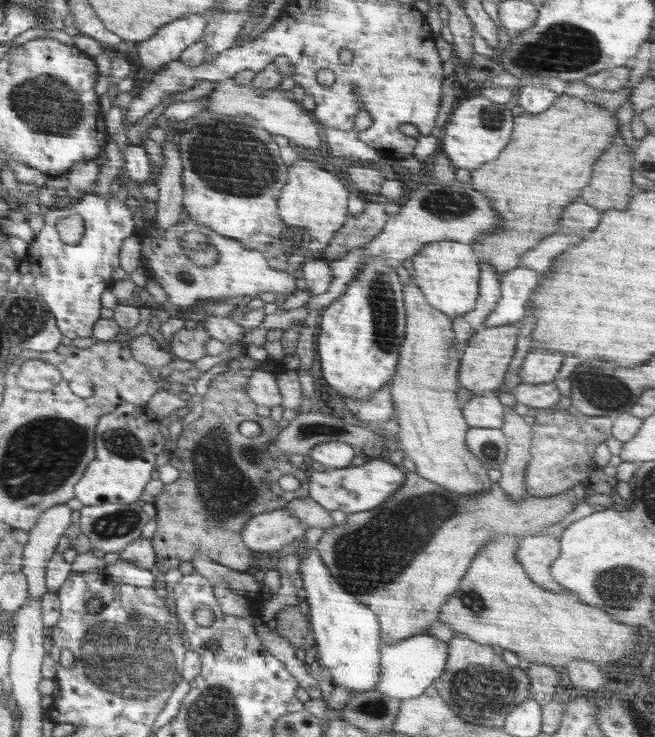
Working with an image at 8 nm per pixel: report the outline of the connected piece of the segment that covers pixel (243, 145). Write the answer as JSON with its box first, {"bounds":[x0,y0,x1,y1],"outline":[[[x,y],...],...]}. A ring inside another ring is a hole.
{"bounds":[178,118,286,252],"outline":[[[237,118],[234,121],[223,121],[221,119],[212,120],[212,124],[200,126],[200,128],[192,128],[190,132],[184,132],[179,137],[178,149],[180,150],[180,159],[182,159],[183,172],[182,183],[184,190],[183,208],[188,211],[189,218],[202,224],[213,232],[228,238],[239,240],[244,246],[249,249],[256,249],[263,252],[268,244],[273,244],[280,238],[280,232],[284,228],[282,224],[280,210],[278,209],[278,196],[280,196],[280,188],[286,185],[286,166],[278,154],[278,146],[272,142],[272,133],[264,128],[258,128],[256,124],[246,123],[242,118]]]}

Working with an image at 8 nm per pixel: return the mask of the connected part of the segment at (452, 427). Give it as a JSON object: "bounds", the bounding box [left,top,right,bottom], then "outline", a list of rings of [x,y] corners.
{"bounds":[390,278,494,495],"outline":[[[415,278],[406,283],[406,306],[410,308],[410,336],[406,337],[406,352],[402,352],[402,372],[398,372],[398,380],[390,383],[391,397],[393,398],[394,418],[399,424],[399,448],[407,454],[416,465],[416,474],[426,477],[442,485],[457,495],[477,495],[493,486],[494,482],[488,479],[487,469],[466,444],[466,435],[470,426],[465,420],[464,411],[457,398],[457,390],[461,387],[460,368],[461,357],[457,350],[456,332],[453,331],[453,321],[446,313],[440,312],[424,300],[425,294],[418,289]]]}

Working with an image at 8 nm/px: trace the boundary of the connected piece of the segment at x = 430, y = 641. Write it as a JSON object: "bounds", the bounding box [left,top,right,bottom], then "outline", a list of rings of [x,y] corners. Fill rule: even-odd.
{"bounds":[376,632,449,701],"outline":[[[425,632],[388,646],[382,642],[382,678],[378,679],[376,691],[400,701],[418,698],[426,690],[435,688],[434,683],[445,673],[448,660],[449,644]]]}

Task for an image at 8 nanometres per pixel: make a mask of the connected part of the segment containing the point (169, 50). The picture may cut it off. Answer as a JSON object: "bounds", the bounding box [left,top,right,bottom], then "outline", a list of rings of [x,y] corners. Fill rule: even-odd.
{"bounds":[138,12,208,71],"outline":[[[206,12],[183,16],[165,24],[166,28],[160,28],[156,35],[143,40],[138,46],[140,64],[148,70],[160,71],[178,59],[185,48],[202,40],[208,24]]]}

